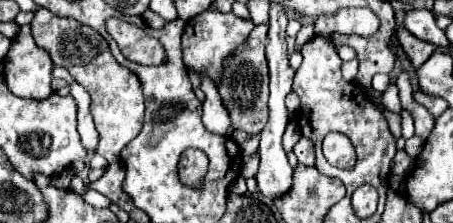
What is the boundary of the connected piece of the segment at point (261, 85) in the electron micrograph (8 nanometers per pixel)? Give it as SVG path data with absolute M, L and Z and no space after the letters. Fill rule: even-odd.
M256 25L250 33L246 45L242 45L232 59L226 61L226 71L220 83L220 97L230 111L230 119L234 129L242 129L250 135L260 133L268 123L268 71L266 71L266 25Z

